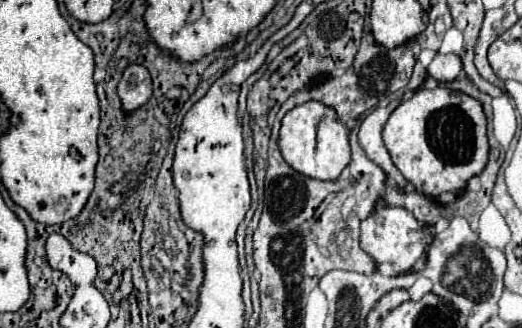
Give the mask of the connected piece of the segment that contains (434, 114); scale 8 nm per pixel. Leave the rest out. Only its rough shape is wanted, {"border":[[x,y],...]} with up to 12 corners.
{"border":[[417,89],[383,127],[433,199],[487,165],[481,103]]}

